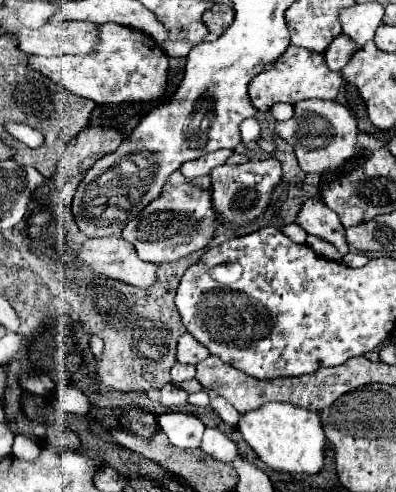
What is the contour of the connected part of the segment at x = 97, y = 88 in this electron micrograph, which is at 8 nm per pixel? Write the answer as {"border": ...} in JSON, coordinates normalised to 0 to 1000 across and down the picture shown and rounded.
{"border":[[[260,47],[250,51],[250,91],[235,108],[194,116],[194,112],[149,112],[149,116],[73,116],[73,136],[129,157],[134,165],[164,173],[179,189],[205,193],[215,201],[230,201],[240,209],[321,209],[321,205],[391,205],[417,189],[422,173],[422,112],[391,79],[381,79],[371,67],[356,67],[331,55],[290,51],[290,47]]]}

